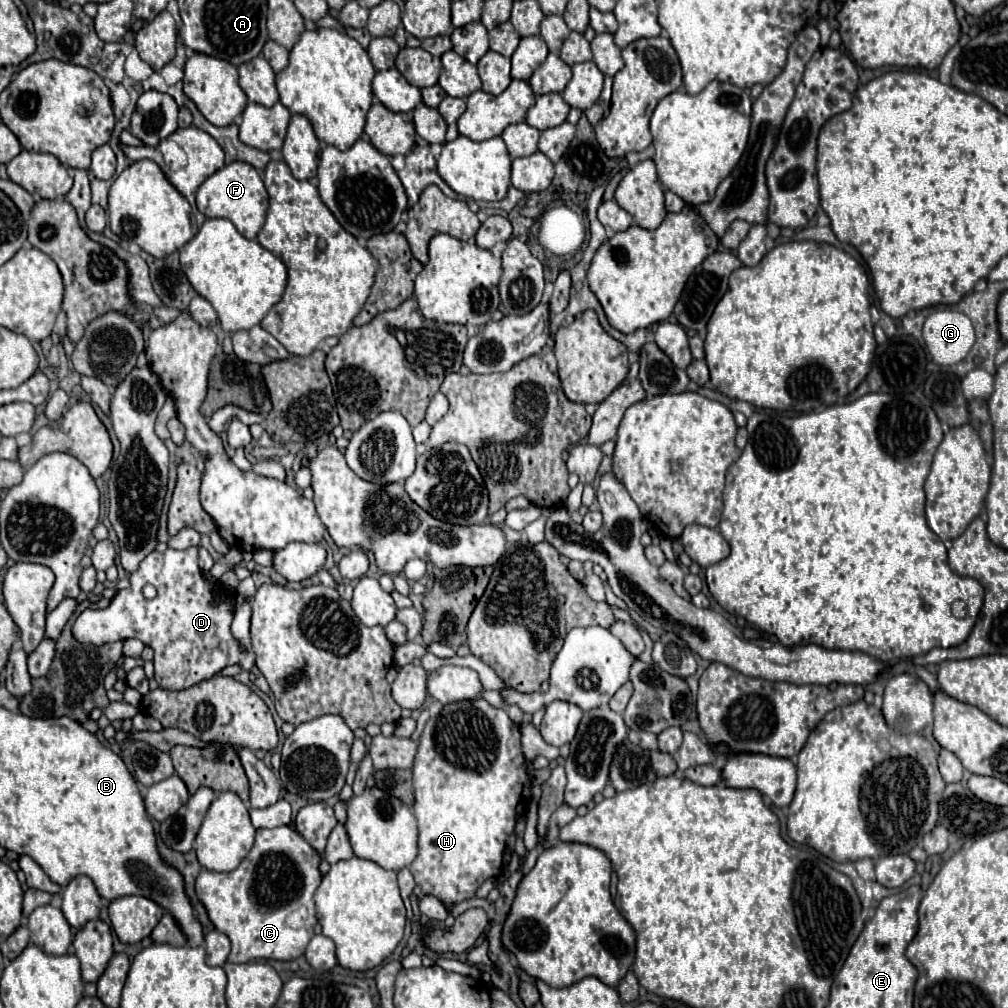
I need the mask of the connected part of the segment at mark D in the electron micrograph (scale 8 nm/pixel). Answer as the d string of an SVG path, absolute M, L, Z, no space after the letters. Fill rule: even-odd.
M190 547L184 551L166 549L162 553L152 551L142 563L136 573L130 575L130 587L124 593L116 593L112 603L106 609L86 609L78 615L74 623L74 637L80 643L92 643L92 645L106 645L114 641L124 639L140 639L144 645L150 645L154 649L154 679L162 689L168 691L184 691L192 685L198 685L206 679L212 679L218 675L224 667L240 665L244 671L250 671L256 663L256 655L252 649L244 649L236 637L230 631L232 619L234 619L234 605L228 601L228 595L216 597L216 583L208 581L200 567L198 567L198 549ZM152 583L158 591L154 599L144 599L142 589L144 585Z

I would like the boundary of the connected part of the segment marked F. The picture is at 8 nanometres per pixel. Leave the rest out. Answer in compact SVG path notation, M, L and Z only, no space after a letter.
M232 163L216 171L212 177L208 177L196 191L196 205L198 211L204 213L208 219L224 217L234 223L240 235L246 235L248 239L256 239L258 231L262 229L266 221L268 211L268 193L262 183L262 177L258 171L248 163Z

